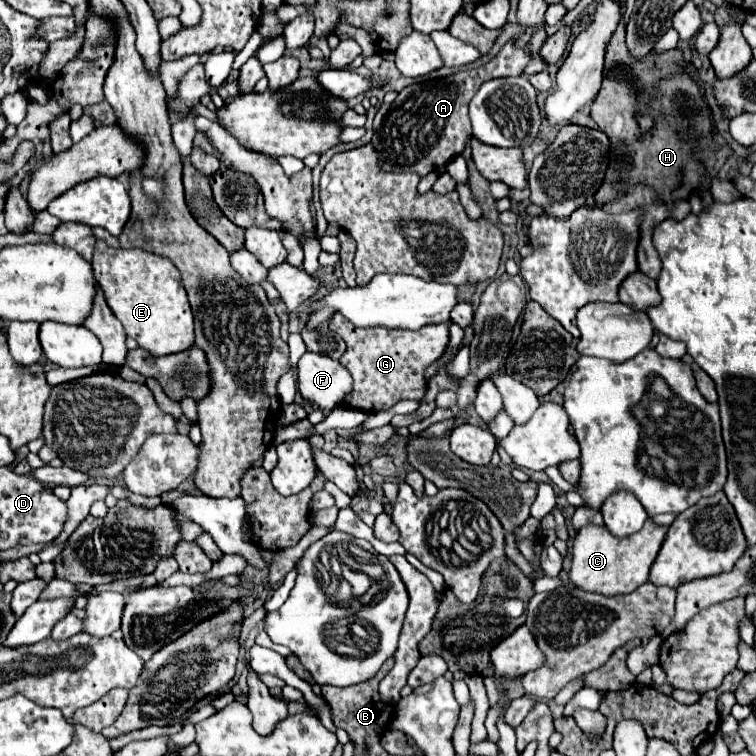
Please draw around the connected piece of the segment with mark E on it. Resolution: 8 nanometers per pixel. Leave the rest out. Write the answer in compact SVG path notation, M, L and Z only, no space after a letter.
M104 241L94 247L92 269L96 281L104 289L106 303L124 325L128 337L154 357L180 353L192 347L194 317L180 279L180 271L166 257L144 249L112 249Z

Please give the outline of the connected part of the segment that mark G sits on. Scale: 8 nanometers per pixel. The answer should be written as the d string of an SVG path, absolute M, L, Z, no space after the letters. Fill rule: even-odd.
M338 313L330 319L330 329L346 341L346 351L340 357L340 363L350 371L354 379L354 389L348 395L348 401L344 401L344 405L368 413L388 411L402 399L422 401L428 391L424 371L442 357L450 337L448 323L424 325L424 329L418 331L360 329Z

